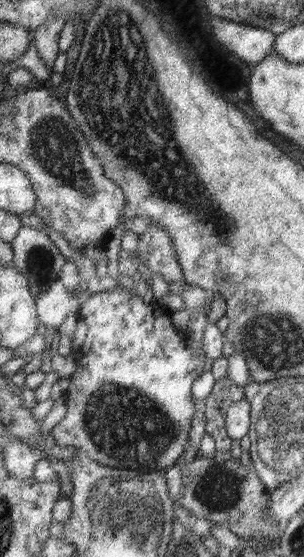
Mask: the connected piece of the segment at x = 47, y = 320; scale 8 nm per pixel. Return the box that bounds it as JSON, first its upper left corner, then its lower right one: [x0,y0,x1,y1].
[36,284,82,330]

